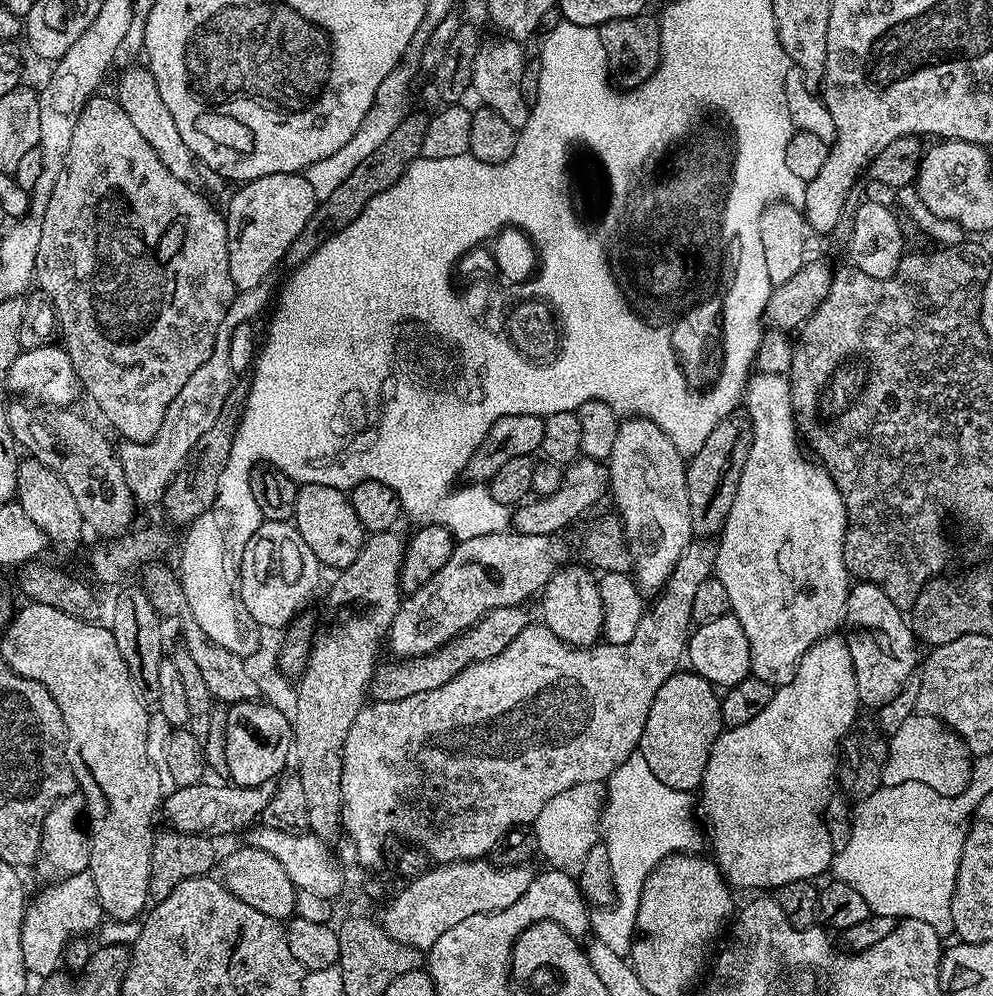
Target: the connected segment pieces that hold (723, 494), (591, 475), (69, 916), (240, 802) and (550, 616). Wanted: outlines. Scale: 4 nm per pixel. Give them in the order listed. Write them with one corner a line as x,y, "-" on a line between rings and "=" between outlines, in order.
733,414
718,422
714,430
710,430
710,438
706,438
702,450
698,450
687,461
686,486
690,498
690,522
697,537
716,538
723,530
752,449
753,438
750,417
747,414
=
581,458
567,465
562,472
562,484
554,494
529,499
515,509
511,527
522,534
554,535
563,533
567,524
572,524
583,512
588,512
600,499
610,492
607,463
=
91,871
60,878
57,884
50,885
45,892
27,901
20,931
24,968
37,978
52,975
61,967
69,947
68,940
84,936
87,932
95,933
104,919
104,911
98,902
98,886
94,886
=
203,780
194,786
177,788
162,802
162,812
166,814
169,824
175,831
192,835
206,835
210,838
232,834
251,827
259,814
276,793
276,780
267,780
254,787
238,787
226,782
=
575,562
558,569
539,593
540,616
544,627
549,628
571,648
590,648
604,634
602,594
597,577
587,567

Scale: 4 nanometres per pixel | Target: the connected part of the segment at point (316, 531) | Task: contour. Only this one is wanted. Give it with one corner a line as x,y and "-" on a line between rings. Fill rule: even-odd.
301,483
294,523
298,534
302,534
302,542
314,550
325,569
339,570
350,566
350,562
354,562
364,548
366,533
362,522
358,522
358,514
354,514
351,499
334,486

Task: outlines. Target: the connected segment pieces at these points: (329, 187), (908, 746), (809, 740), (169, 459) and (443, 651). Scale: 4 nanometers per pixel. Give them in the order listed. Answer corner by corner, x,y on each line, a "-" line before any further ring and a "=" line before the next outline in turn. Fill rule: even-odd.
404,62
385,78
382,86
378,86
374,106
366,114
362,126
358,126
358,134
354,134
354,138
350,138
350,142
346,142
346,146
342,146
342,150
330,154
330,158
322,158
322,162
314,162
310,167
304,169
302,175
306,178
306,182
310,182
317,201
330,198
330,194
334,194
334,190
338,190
338,186
342,186
342,182
346,182
346,178
350,178
350,174
354,174
354,169
365,158
370,158
370,154
374,154
374,150
378,150
378,146
382,146
382,142
386,142
386,138
390,138
390,134
394,134
394,130
398,130
398,126
406,115
404,95
411,88
412,68
408,62
=
914,714
898,726
898,730
887,737
888,757
882,770
881,785
885,788
890,786
902,786
902,782
922,782
930,786
937,796
956,796
959,792
965,792
969,782
972,781
972,765
974,757
966,742
957,732
948,727
933,716
=
833,634
810,646
790,683
773,691
770,706
742,726
725,727
710,750
699,787
704,792
702,816
708,819
706,836
712,839
714,863
733,889
775,890
786,882
815,881
831,869
834,853
824,811
838,784
842,741
857,723
856,711
862,708
848,645
847,639
=
268,286
251,288
237,292
230,302
230,310
226,310
226,318
222,318
222,326
218,326
218,334
214,342
214,350
194,374
190,374
190,382
178,390
178,398
170,402
166,410
166,418
153,440
146,444
124,442
119,445
118,455
120,465
126,474
126,482
130,486
133,497
141,505
159,505
164,499
164,491
168,489
169,482
175,478
176,473
188,463
190,450
194,450
194,442
214,426
218,414
222,414
222,404
230,394
234,383
234,373
230,366
230,338
234,330
243,324
252,324
255,316
268,304
268,299
274,292
=
510,607
490,610
476,624
456,636
448,644
424,656
414,656
411,658
400,658
397,664
388,664
375,673
370,684
370,692
377,701
381,700
401,700
410,698
410,694
426,694
426,690
438,690
438,686
446,686
450,678
462,674
466,666
474,662
486,662
486,658
494,658
526,630
530,622
527,607

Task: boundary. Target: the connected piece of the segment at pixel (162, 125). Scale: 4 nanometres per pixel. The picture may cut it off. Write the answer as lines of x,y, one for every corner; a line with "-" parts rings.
136,66
125,67
128,69
121,74
120,81
116,84
116,92
114,91
114,99
118,101
122,110
126,110
126,114
130,114
130,122
134,122
136,129
142,133
142,138
150,142
150,147
154,149
154,154
158,154
162,166
166,166
166,170
170,170
174,178
182,178
189,182
195,181
198,176
198,161
193,156
190,146
182,142
182,134
178,134
178,125
175,124
174,117
170,114
170,110
166,110
166,102
162,102
162,94
158,94
158,82
154,82
154,74
147,66
132,67

